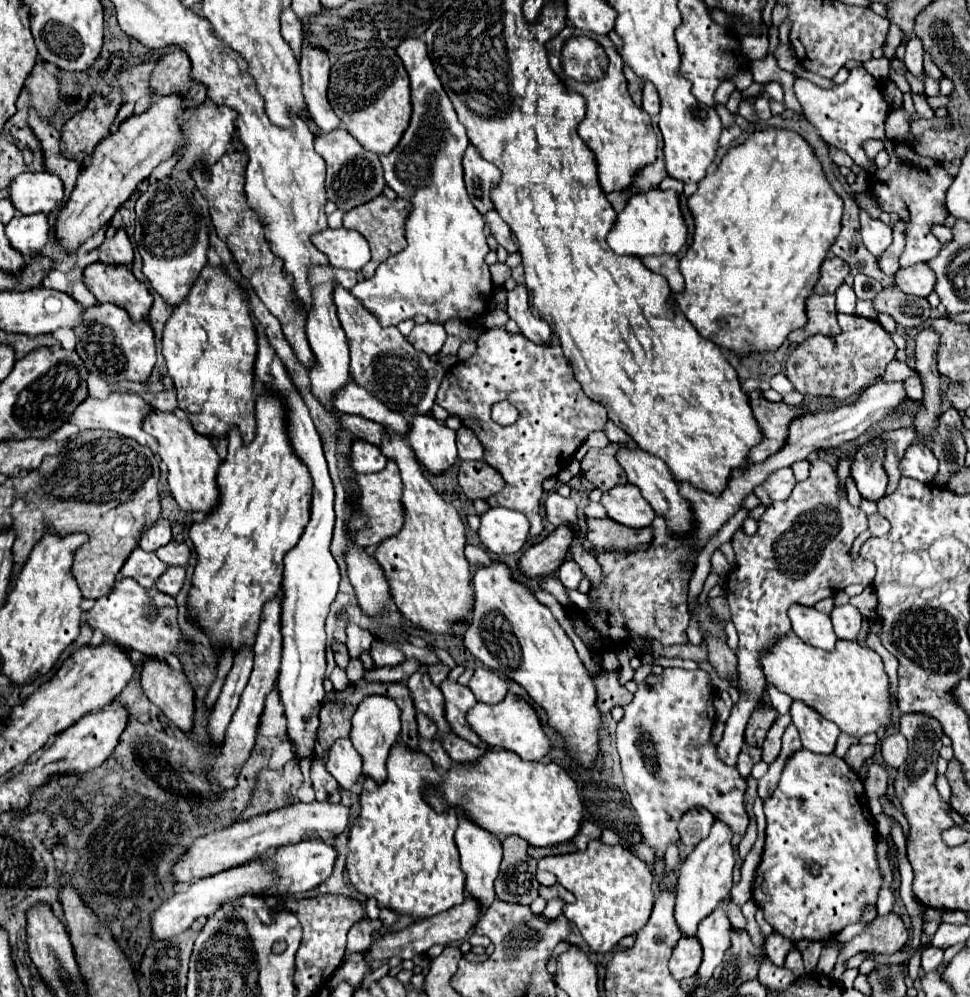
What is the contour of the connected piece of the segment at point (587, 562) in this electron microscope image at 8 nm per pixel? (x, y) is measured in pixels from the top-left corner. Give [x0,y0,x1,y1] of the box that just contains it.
[570,539,604,589]

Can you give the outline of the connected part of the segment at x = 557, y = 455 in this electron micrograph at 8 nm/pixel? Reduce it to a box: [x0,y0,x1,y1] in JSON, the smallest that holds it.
[436,327,608,539]

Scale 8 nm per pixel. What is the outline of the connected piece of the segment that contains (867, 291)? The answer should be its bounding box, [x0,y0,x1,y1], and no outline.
[854,275,882,301]

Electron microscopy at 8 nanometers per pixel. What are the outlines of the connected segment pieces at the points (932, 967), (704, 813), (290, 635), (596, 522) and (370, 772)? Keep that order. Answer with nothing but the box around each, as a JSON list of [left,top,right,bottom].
[[922,947,944,973],[678,807,714,847],[256,339,340,757],[586,519,652,551],[350,695,400,783]]

